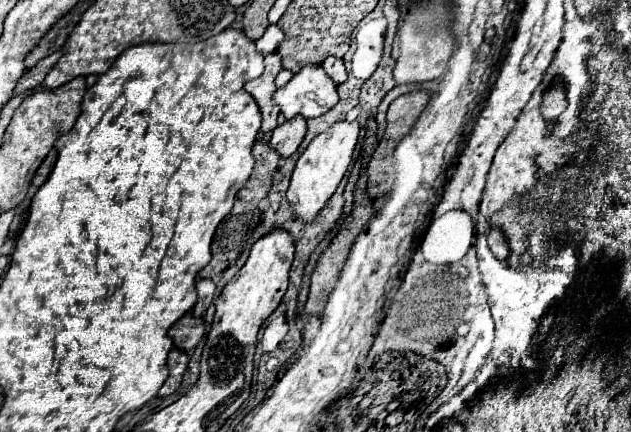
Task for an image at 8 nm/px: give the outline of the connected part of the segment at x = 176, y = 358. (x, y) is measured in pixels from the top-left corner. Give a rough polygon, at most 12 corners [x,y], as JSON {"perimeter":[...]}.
{"perimeter":[[174,347],[168,353],[168,379],[160,397],[178,389],[188,365],[186,351]]}

